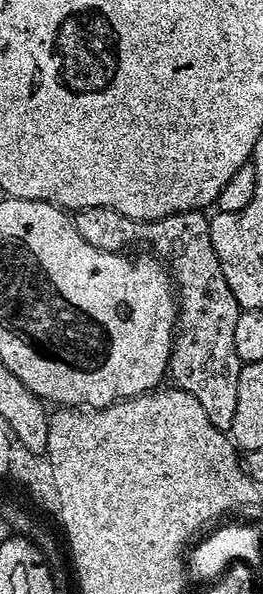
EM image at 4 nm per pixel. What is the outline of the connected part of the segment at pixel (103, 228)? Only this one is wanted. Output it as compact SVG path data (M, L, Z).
M85 207L73 216L73 220L80 237L84 237L84 241L88 241L96 249L122 253L127 250L125 247L129 243L147 243L151 247L149 250L164 260L180 292L180 330L176 335L169 366L172 379L174 375L175 381L178 382L175 384L181 390L192 393L192 397L196 397L196 401L204 405L210 419L221 431L229 432L236 417L240 373L244 366L238 356L238 318L242 315L243 308L239 306L234 290L230 287L230 280L226 278L226 269L214 248L210 228L211 216L206 214L205 210L181 211L163 219L143 221L128 217L111 207Z

